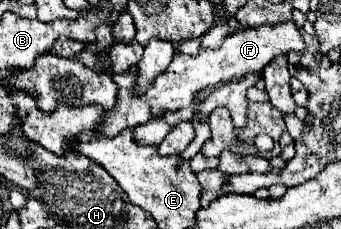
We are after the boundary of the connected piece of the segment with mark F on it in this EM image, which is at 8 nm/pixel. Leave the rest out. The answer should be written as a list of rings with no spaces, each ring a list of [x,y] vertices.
[[[294,22],[284,24],[266,24],[260,28],[242,28],[232,36],[226,36],[218,50],[200,48],[198,56],[176,54],[166,72],[162,72],[156,82],[142,96],[134,96],[132,90],[120,90],[118,102],[110,110],[108,120],[100,126],[96,136],[116,136],[124,128],[134,128],[138,124],[146,124],[154,114],[162,114],[164,110],[180,110],[184,106],[194,104],[196,96],[204,88],[212,88],[218,82],[240,80],[248,72],[260,72],[272,58],[288,54],[288,52],[304,52],[304,38],[300,28]]]

